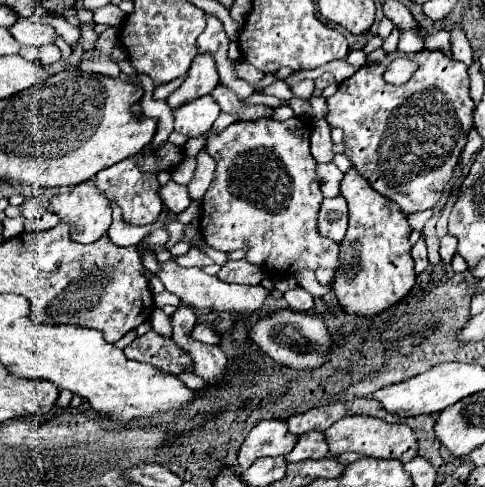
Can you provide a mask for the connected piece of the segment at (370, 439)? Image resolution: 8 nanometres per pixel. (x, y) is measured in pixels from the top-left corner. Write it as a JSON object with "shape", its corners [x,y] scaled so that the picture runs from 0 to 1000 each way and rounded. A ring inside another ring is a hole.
{"shape":[[[711,854],[695,862],[678,883],[670,883],[670,903],[682,932],[740,928],[769,940],[814,940],[843,949],[860,936],[860,899],[839,871],[802,871],[769,854]]]}

